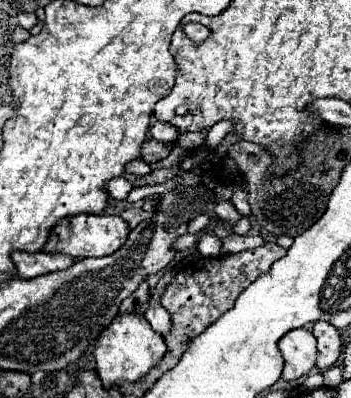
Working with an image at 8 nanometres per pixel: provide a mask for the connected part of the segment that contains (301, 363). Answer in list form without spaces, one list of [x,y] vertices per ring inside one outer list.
[[[298,328],[282,336],[278,348],[284,356],[284,380],[296,380],[316,364],[316,340],[310,330]]]

